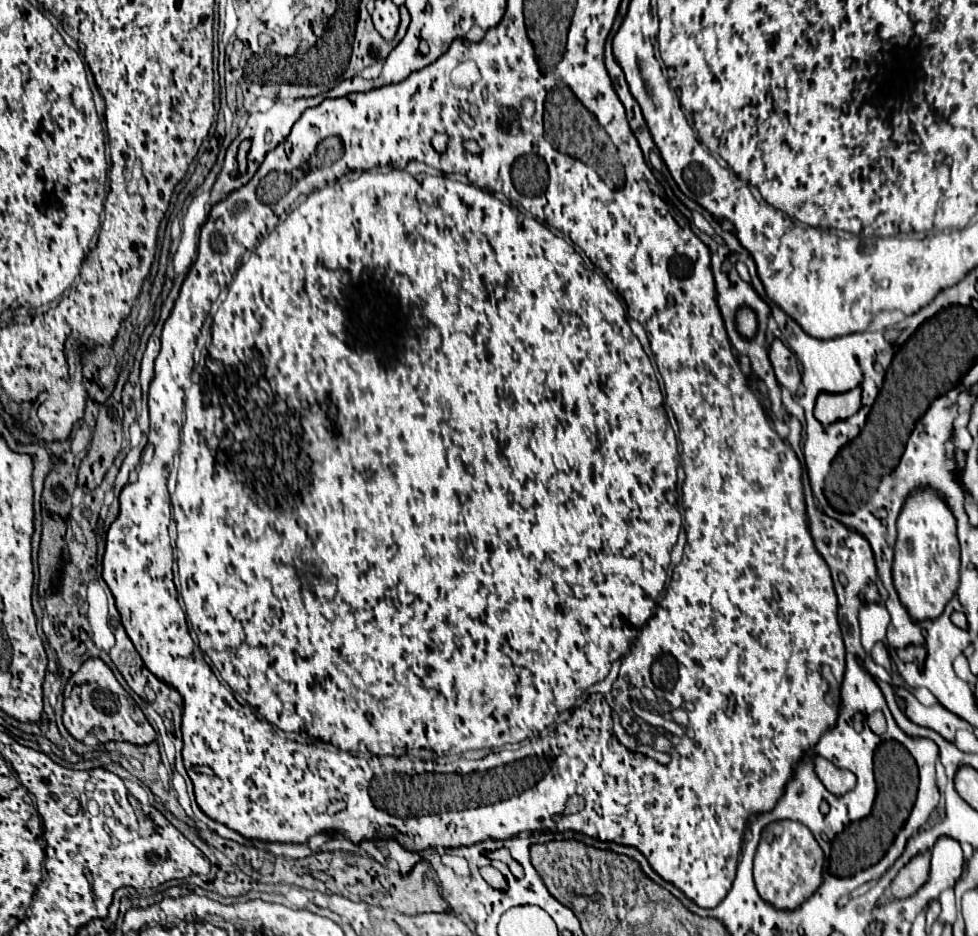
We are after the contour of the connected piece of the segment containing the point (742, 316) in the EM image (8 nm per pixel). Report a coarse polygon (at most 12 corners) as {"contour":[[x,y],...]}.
{"contour":[[743,307],[737,315],[737,327],[745,337],[757,331],[753,311]]}

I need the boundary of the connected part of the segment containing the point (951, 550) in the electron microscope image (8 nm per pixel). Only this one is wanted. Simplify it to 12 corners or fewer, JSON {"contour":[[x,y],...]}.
{"contour":[[929,485],[897,517],[893,581],[913,621],[959,583],[957,519]]}

